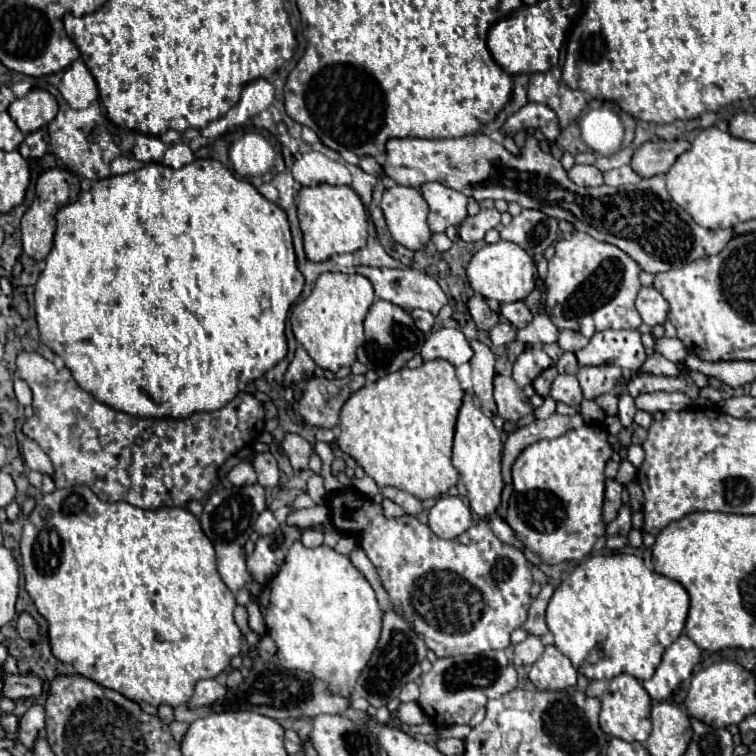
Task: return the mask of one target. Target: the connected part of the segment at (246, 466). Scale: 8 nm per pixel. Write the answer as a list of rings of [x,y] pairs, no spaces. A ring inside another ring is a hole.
[[[242,460],[240,464],[236,464],[230,472],[228,472],[228,480],[234,486],[246,486],[246,484],[256,484],[256,472],[252,462]]]

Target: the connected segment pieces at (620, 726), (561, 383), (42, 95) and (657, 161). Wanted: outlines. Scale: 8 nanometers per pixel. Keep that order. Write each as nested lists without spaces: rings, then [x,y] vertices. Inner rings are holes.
[[[620,674],[616,678],[610,680],[606,692],[600,698],[602,702],[602,710],[600,710],[600,728],[616,738],[622,738],[626,742],[646,742],[646,738],[650,736],[650,706],[652,700],[648,696],[648,692],[644,690],[642,682],[636,680],[630,674]]]
[[[558,374],[556,376],[552,390],[550,390],[550,396],[556,402],[564,402],[568,406],[580,406],[582,398],[584,398],[580,384],[578,384],[578,378],[570,376],[570,374]]]
[[[30,90],[24,98],[16,98],[8,108],[8,114],[24,134],[46,128],[56,112],[56,98],[46,90]]]
[[[650,140],[644,142],[632,154],[630,166],[640,178],[652,178],[656,174],[666,174],[676,158],[690,148],[688,140]]]

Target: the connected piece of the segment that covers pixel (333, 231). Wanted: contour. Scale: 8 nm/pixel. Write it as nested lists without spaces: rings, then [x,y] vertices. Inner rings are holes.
[[[306,186],[298,194],[298,220],[304,232],[304,250],[312,262],[324,262],[334,254],[356,252],[366,246],[368,216],[360,196],[350,186]]]

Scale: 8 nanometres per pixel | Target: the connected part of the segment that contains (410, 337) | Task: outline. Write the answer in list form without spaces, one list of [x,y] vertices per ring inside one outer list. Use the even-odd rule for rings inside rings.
[[[376,300],[370,306],[364,320],[364,336],[366,336],[364,352],[362,356],[358,356],[358,360],[366,364],[370,370],[374,370],[378,376],[404,368],[410,358],[420,354],[420,348],[424,344],[424,334],[416,328],[412,316],[400,306],[392,302],[384,302],[384,300]]]

